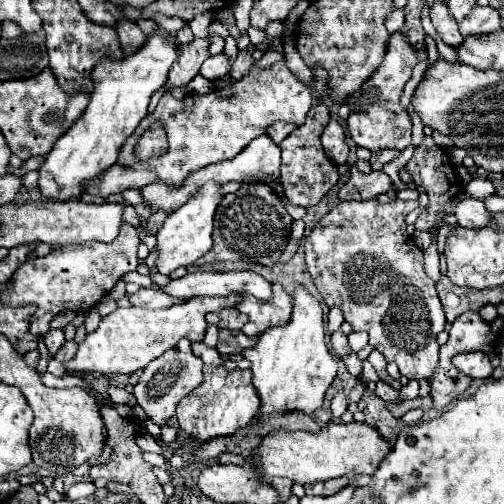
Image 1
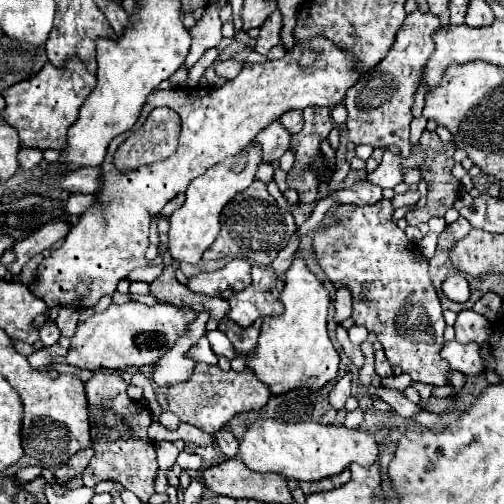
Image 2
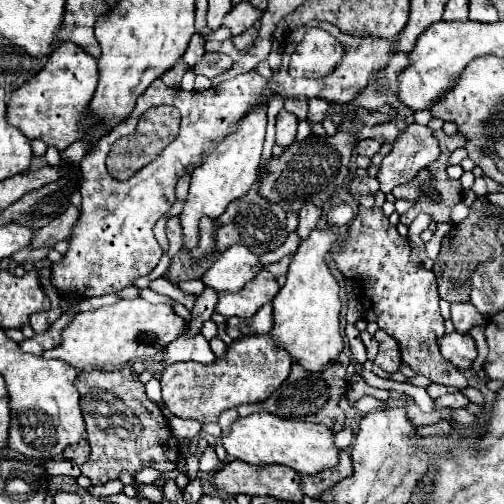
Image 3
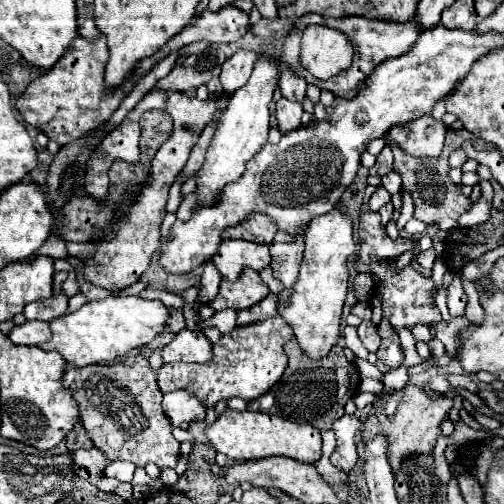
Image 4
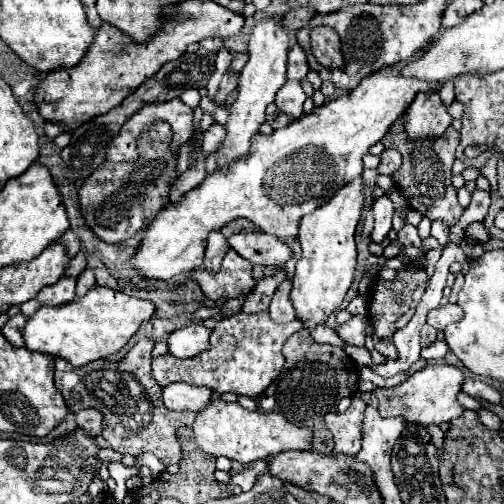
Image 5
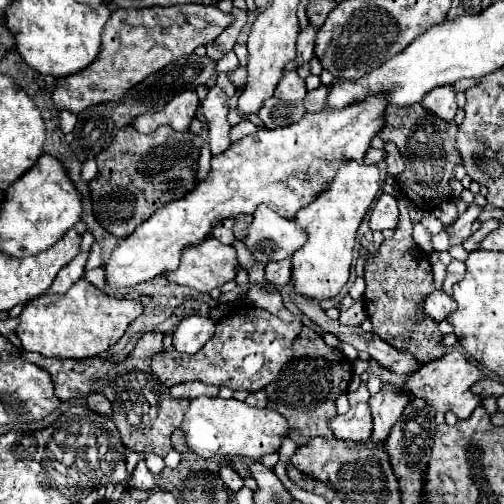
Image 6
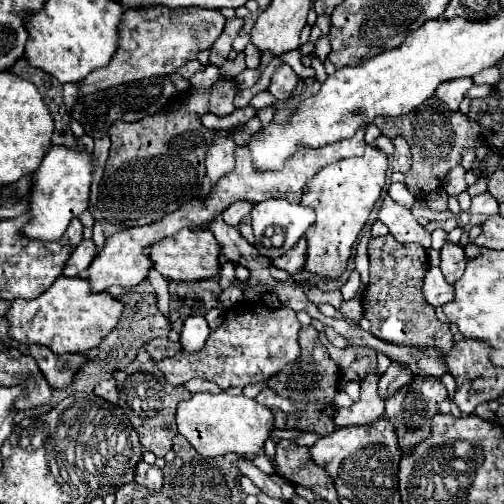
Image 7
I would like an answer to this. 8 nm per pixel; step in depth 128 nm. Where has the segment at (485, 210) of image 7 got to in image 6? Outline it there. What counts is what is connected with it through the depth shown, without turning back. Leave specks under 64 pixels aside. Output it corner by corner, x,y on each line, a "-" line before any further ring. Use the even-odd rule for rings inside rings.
472,204
464,214
460,214
460,218
452,224
452,232
448,234
450,236
450,246
458,246
466,238
472,236
472,222
478,218
480,212
482,212
482,208
478,208
478,206

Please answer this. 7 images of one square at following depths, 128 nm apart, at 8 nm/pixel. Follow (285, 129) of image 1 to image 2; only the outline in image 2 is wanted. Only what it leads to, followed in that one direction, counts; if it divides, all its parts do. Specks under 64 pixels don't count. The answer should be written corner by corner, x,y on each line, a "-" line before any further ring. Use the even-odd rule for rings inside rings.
290,110
280,118
280,124
284,124
284,128
288,128
290,134
296,134
302,130
302,112
298,110

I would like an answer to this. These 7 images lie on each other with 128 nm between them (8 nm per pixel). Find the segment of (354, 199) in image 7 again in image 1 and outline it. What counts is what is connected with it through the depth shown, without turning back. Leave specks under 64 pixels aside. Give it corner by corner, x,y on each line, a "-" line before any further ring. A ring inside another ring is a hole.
296,286
290,322
282,328
270,328
258,338
254,348
242,354
252,362
252,384
260,394
260,412
256,418
296,410
312,414
322,406
324,394
336,378
338,366
326,348
320,302
302,286

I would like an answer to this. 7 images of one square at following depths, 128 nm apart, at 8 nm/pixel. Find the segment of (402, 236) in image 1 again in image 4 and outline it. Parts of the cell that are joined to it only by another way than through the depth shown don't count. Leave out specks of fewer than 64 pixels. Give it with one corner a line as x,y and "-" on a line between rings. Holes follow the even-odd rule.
364,202
364,206
360,208
360,228
358,228
358,258
354,262
356,272
366,272
374,278
374,296
380,300
382,304
382,316
388,318
388,322
392,324
392,328
398,332
402,328
412,330
416,324
426,324
432,326
436,322
442,320
440,310
434,304
432,292
436,290
434,280
432,278
424,278
422,274
418,274
416,270
412,270
410,266
396,270
396,258
408,250
412,250
412,240
410,238
402,238
398,236
396,240
392,240
384,226
380,224
380,214
372,212
368,208
368,204
-
451,374
448,377
449,383
453,387
461,387
466,390
470,390
470,392
476,392
478,390
478,386
476,386
476,382
472,380
472,376
466,375
454,375

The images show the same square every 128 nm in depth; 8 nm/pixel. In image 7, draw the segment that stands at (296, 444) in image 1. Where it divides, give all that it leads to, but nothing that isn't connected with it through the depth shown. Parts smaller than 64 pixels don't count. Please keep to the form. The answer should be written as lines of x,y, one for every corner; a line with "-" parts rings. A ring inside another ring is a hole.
194,394
190,400
182,402
176,412
178,432
194,446
202,456
220,456
236,452
240,456
254,456
262,450
274,428
274,414
270,408
260,406
256,400
246,396
220,394

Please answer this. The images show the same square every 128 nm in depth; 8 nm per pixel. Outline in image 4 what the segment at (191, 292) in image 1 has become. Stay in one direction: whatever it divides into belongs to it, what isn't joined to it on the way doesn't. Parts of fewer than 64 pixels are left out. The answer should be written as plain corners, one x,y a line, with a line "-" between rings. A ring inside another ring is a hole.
224,240
214,254
212,262
226,280
238,280
240,270
252,268
260,272
270,264
270,252
266,244
254,244
246,240

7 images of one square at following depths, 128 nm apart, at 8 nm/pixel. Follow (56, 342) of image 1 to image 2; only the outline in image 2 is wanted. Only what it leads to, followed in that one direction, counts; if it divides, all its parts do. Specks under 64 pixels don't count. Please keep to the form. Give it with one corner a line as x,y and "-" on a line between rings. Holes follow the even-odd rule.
46,322
42,328
40,328
40,340
42,344
48,348
52,344
56,344
56,340
60,338
60,330
56,326
56,322

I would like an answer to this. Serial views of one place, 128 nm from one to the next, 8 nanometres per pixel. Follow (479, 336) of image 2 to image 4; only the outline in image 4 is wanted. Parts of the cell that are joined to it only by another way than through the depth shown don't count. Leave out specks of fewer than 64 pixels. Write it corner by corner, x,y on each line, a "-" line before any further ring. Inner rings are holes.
454,276
452,284
448,286
448,310
450,310
450,316
464,314
466,304
468,304
468,298
466,298
466,292
462,288
462,280
460,280
460,276

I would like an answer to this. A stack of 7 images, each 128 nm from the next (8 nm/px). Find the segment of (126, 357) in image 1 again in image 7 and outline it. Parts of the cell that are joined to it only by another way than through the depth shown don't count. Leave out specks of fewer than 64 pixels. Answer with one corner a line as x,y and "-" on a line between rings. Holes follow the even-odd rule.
60,276
44,296
32,300
12,300
8,310
10,336
22,344
40,344
56,354
84,354
98,348
100,342
118,326
124,304
108,292
92,292
82,278

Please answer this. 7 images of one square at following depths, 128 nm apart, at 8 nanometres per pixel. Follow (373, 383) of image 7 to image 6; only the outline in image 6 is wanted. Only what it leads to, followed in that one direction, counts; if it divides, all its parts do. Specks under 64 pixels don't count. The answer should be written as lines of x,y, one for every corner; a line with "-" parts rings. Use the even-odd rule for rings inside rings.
362,384
356,392
348,394
350,410
342,416
330,420
330,430
338,440
352,440
352,442
368,442
372,434
372,414
368,406
368,388

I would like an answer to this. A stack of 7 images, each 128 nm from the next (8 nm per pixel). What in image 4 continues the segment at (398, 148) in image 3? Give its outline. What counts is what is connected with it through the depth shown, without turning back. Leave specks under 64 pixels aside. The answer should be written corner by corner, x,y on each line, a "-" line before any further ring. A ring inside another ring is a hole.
430,114
410,120
408,124
392,126
388,138
400,146
404,152
416,158
440,156
444,144
446,126
440,120
434,120
-
390,170
386,176
382,176
382,186
384,186
390,194
396,194
396,192
400,192
400,188
402,188
402,176
400,176
396,170

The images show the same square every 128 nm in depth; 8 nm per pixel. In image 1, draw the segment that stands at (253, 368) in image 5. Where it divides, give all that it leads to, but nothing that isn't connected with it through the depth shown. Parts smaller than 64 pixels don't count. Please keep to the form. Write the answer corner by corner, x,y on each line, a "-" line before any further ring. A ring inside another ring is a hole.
206,366
204,382
186,396
176,410
178,426
184,434
198,442
208,442
220,436
230,436
240,428
246,428
260,408
260,398
252,388
252,372
250,370
226,370
224,366

